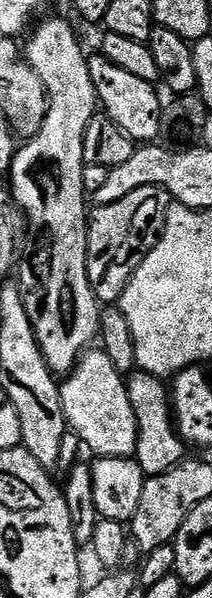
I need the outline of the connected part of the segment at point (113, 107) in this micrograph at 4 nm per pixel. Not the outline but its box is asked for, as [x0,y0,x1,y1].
[88,54,165,144]

